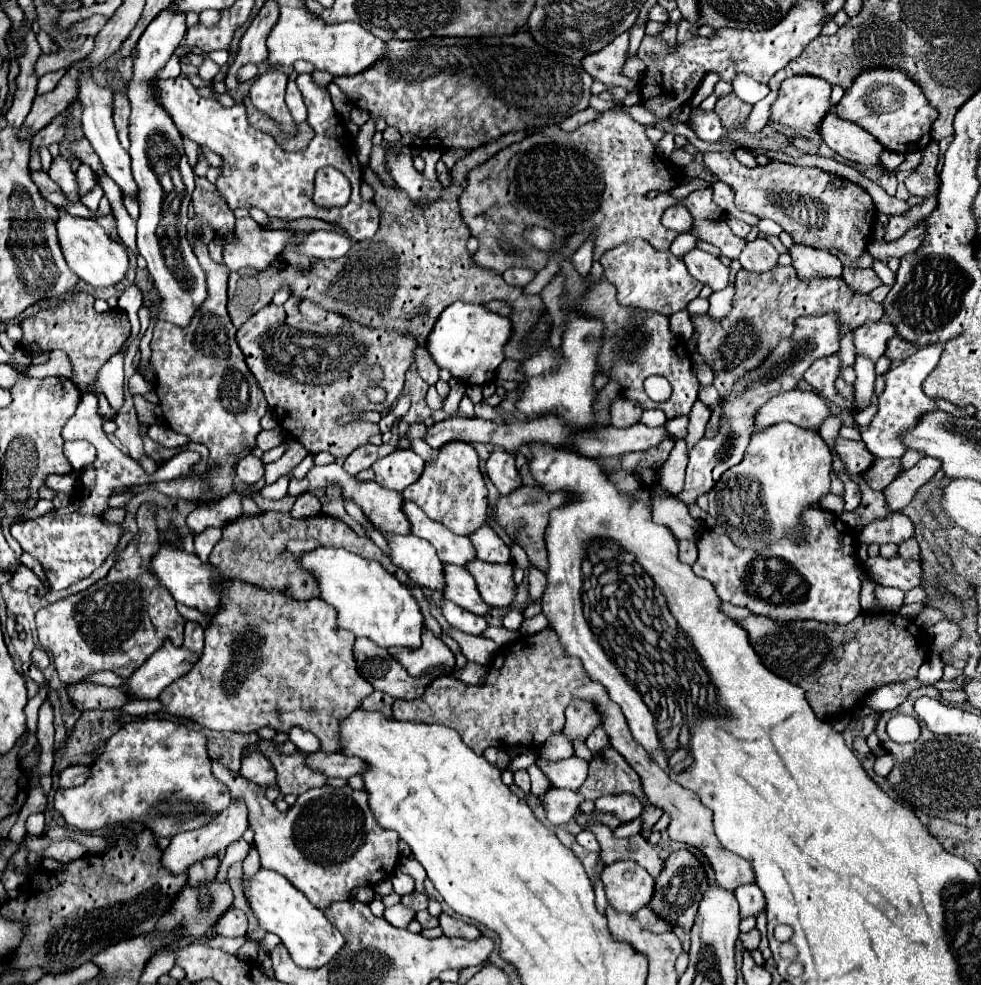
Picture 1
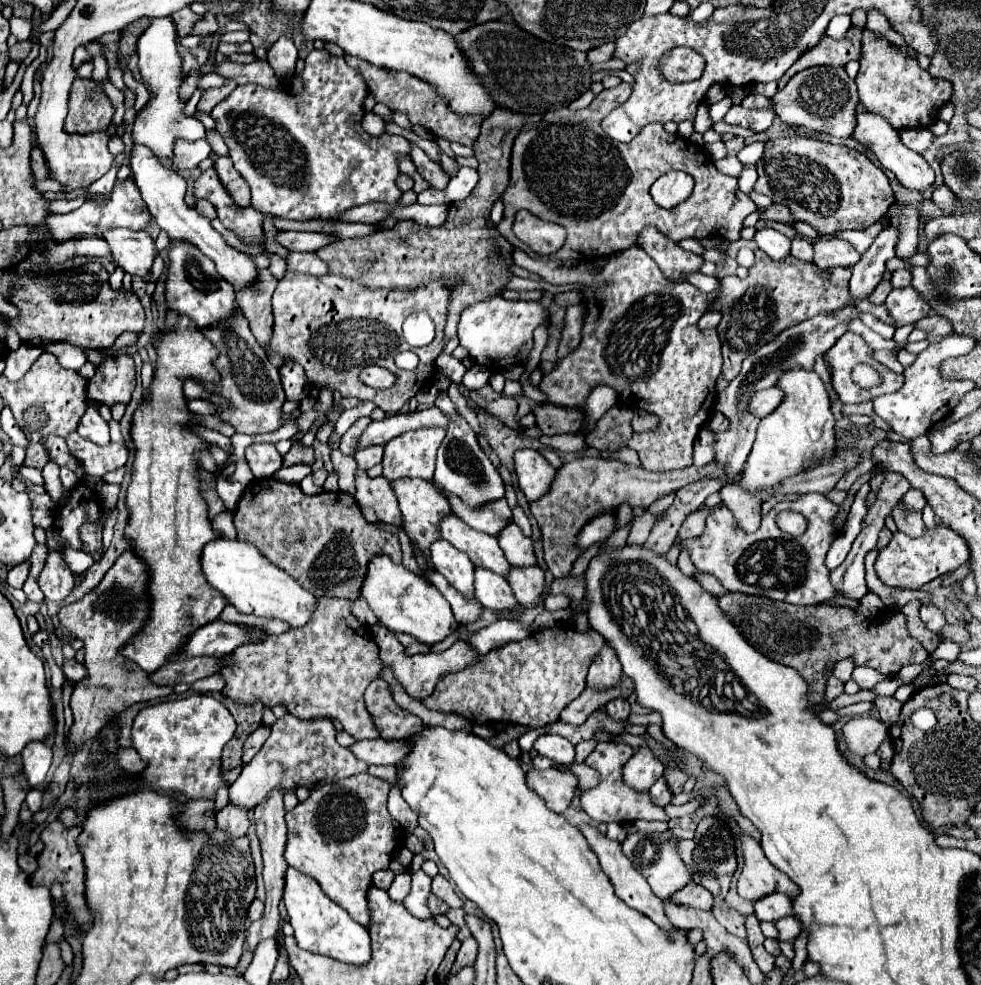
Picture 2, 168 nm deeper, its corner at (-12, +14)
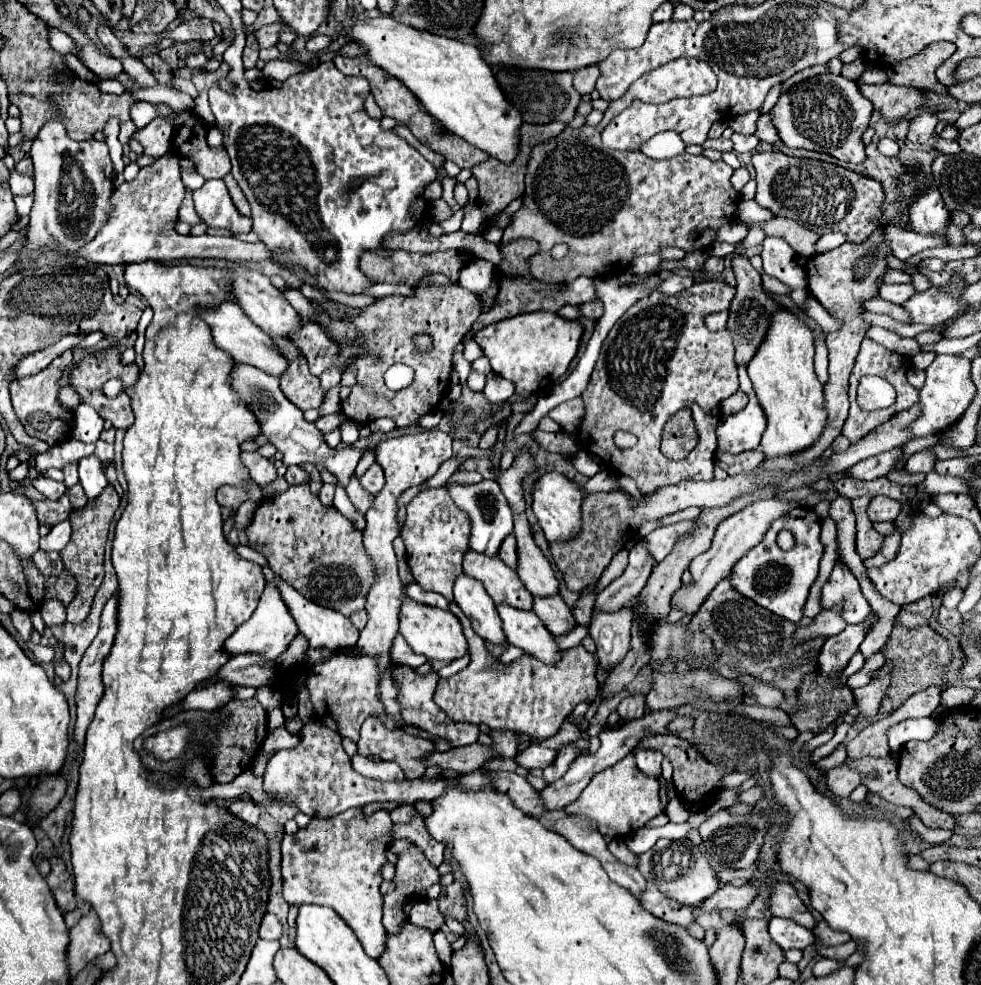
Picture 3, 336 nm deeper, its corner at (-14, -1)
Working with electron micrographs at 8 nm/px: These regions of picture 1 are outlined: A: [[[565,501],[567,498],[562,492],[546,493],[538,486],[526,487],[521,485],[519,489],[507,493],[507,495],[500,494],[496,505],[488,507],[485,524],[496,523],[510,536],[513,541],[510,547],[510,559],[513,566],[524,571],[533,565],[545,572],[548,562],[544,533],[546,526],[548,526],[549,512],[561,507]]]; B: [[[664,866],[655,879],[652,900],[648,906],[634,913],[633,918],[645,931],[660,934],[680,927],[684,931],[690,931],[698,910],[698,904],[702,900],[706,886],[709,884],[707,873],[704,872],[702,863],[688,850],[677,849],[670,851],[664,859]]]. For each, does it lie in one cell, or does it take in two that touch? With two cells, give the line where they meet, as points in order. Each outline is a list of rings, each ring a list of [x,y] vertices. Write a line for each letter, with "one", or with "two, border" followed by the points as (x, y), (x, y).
A: two, border (513, 542), (525, 552), (531, 565)
B: two, border (647, 907), (660, 918), (673, 927)

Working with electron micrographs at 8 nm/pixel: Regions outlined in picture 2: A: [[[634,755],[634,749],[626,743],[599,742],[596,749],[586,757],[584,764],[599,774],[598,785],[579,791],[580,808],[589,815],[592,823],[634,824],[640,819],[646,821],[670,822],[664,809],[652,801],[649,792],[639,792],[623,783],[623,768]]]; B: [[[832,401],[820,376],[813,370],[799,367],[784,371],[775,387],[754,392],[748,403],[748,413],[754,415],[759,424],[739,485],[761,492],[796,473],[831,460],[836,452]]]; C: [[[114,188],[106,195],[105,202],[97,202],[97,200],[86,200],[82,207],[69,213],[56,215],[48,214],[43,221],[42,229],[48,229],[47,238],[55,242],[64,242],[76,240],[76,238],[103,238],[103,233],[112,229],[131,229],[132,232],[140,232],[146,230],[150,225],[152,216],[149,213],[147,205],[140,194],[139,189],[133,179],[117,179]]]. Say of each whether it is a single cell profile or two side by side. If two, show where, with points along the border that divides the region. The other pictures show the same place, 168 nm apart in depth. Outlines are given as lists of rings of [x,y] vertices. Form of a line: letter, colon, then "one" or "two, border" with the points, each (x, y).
A: one
B: two, border (775, 387), (777, 386), (783, 393), (782, 399), (767, 415), (759, 420)
C: one

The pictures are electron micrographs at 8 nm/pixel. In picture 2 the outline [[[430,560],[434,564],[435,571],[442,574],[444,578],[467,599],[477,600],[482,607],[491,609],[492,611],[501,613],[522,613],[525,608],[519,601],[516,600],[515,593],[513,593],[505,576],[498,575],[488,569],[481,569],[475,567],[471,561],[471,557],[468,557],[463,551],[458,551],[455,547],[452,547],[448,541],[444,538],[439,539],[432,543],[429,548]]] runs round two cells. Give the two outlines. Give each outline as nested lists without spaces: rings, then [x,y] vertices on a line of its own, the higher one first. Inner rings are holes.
[[[444,538],[432,543],[429,548],[430,560],[435,571],[444,578],[467,599],[475,599],[475,565],[463,551],[452,547]]]
[[[475,567],[475,588],[476,600],[492,611],[501,613],[522,613],[525,608],[516,600],[505,576],[498,575],[488,569]]]

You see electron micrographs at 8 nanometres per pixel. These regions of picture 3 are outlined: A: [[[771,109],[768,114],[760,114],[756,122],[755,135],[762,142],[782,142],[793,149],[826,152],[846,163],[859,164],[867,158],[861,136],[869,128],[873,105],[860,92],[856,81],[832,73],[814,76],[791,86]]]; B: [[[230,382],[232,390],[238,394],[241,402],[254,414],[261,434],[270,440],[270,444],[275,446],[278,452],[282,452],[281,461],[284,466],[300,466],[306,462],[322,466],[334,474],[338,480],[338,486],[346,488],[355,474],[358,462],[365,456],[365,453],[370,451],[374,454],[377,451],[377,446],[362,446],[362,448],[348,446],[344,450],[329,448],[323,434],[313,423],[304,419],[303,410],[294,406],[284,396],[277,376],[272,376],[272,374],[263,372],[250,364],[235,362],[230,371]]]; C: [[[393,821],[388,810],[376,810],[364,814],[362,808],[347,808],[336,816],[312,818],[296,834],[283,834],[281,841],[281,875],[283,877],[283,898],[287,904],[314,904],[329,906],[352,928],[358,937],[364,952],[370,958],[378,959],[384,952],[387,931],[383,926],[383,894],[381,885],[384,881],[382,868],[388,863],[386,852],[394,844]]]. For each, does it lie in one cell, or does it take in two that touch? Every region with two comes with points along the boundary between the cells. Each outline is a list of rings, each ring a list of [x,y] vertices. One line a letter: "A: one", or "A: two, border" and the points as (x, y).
A: two, border (770, 113), (771, 123), (781, 141)
B: one
C: one

